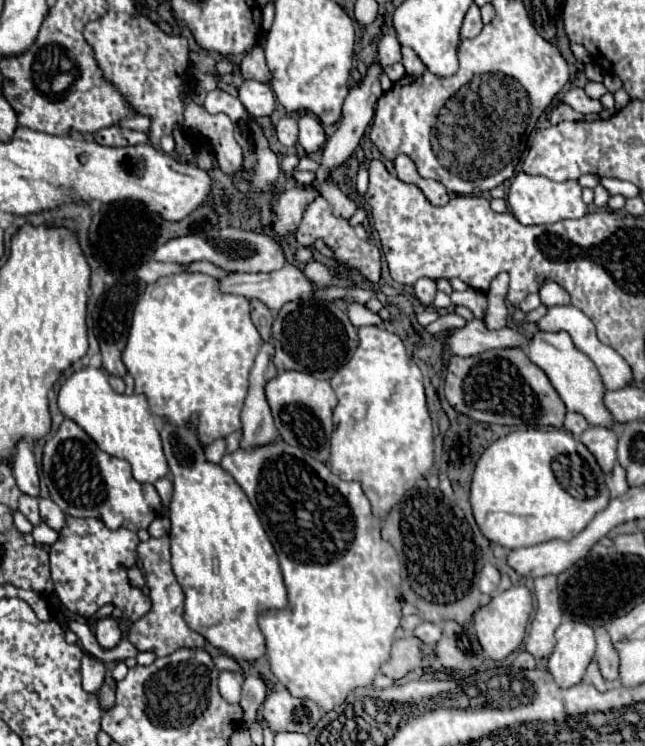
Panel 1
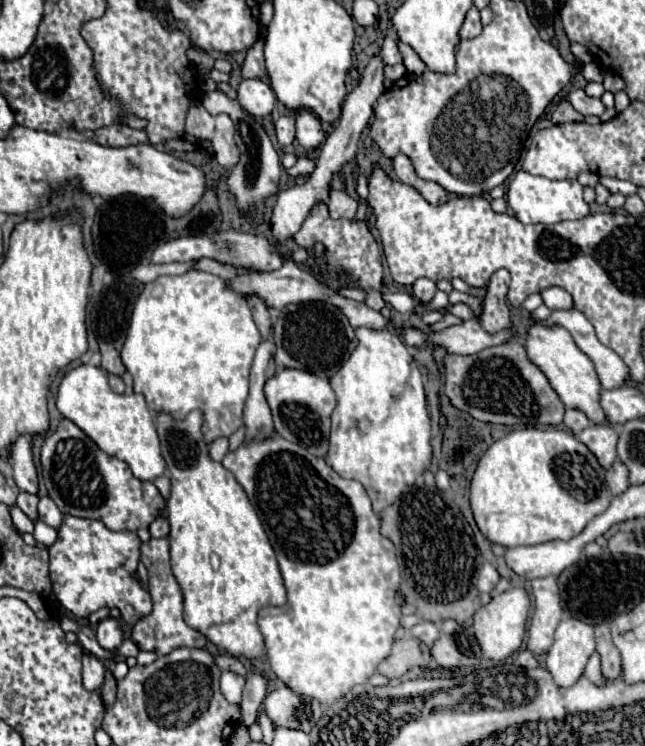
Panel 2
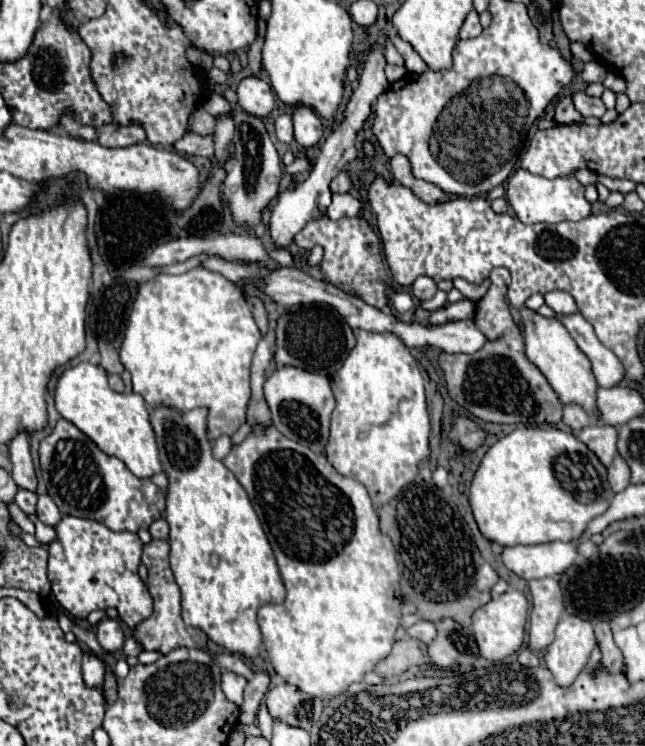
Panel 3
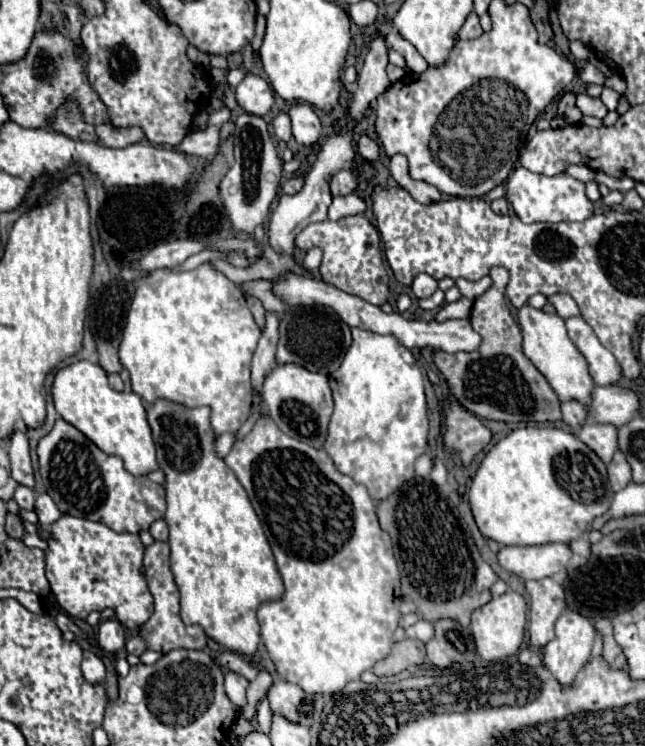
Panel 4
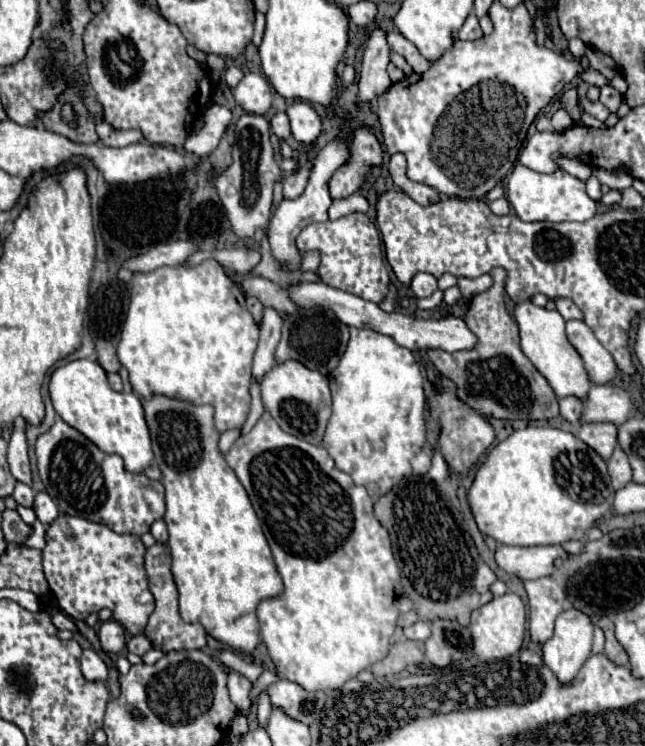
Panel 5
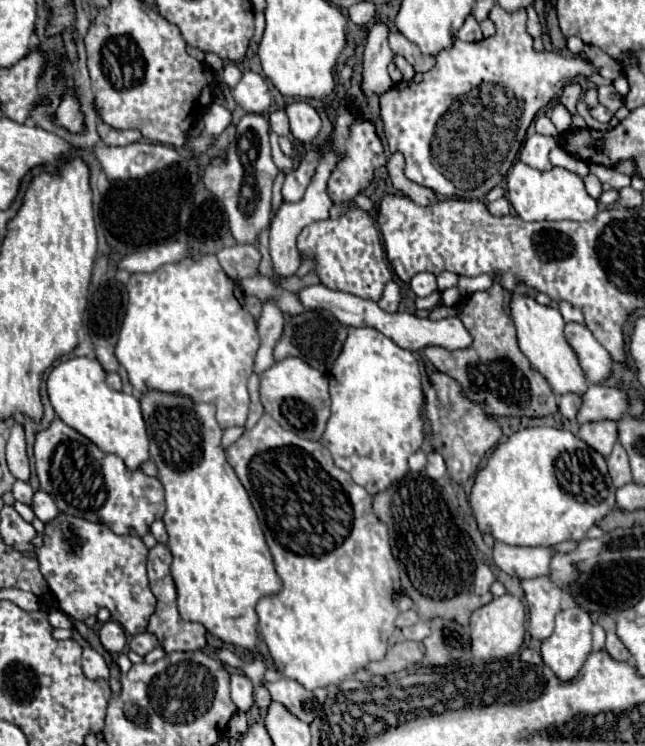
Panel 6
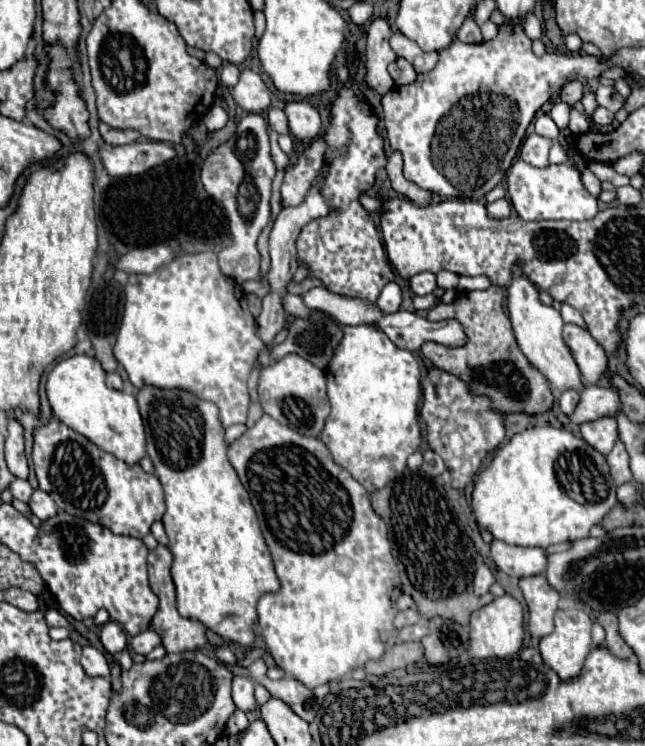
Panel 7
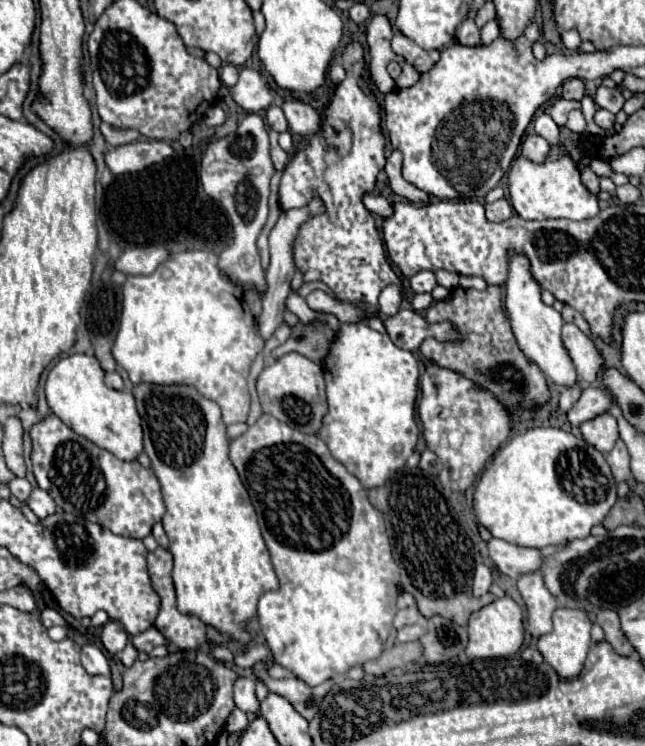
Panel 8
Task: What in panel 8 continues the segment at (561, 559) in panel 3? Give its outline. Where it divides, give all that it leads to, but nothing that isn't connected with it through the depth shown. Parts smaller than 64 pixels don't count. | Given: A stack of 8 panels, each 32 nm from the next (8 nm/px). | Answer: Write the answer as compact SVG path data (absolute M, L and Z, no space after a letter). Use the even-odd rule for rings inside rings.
M500 538L488 540L488 552L496 568L510 578L518 578L524 572L536 572L542 562L540 550L508 544Z

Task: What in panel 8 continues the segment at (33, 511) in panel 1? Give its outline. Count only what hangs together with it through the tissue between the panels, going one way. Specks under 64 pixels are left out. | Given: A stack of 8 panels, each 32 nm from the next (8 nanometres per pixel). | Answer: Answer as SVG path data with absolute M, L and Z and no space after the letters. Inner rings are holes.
M12 478L10 482L8 482L8 488L10 488L10 492L20 500L20 502L24 502L26 498L28 498L28 494L30 494L30 490L32 490L32 486L30 486L30 482L26 480L26 478Z

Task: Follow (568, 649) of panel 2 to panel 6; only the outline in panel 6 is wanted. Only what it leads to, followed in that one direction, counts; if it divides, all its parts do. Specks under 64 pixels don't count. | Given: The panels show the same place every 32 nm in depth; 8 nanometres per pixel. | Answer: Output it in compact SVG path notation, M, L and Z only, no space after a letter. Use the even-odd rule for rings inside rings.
M570 608L570 610L558 612L556 630L552 632L552 636L542 640L540 650L542 650L544 664L550 666L560 680L564 680L564 682L572 680L580 672L584 660L588 658L588 654L592 650L592 620L590 620L588 612L582 608Z

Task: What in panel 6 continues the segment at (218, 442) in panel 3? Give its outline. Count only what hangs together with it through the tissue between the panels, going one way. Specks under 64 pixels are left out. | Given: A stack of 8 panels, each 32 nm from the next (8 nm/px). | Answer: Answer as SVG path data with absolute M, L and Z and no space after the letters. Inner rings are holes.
M232 426L232 428L226 428L224 430L224 438L222 438L222 446L228 448L232 442L236 442L244 432L244 426Z

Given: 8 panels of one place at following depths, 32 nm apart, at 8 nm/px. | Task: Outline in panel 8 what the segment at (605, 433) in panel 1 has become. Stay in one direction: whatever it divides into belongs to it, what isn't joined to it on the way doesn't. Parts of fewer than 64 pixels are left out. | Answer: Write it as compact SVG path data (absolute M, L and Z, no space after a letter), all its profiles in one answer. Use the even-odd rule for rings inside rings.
M604 412L580 426L582 436L588 444L596 446L596 450L608 454L618 440L618 422L610 412Z

